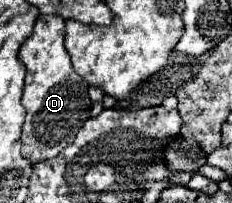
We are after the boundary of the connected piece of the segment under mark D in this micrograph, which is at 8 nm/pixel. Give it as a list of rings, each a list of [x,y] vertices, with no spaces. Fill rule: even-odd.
[[[39,16],[33,34],[19,50],[19,58],[27,68],[21,100],[27,110],[23,124],[23,156],[29,158],[31,164],[55,158],[65,146],[73,142],[83,122],[91,116],[91,100],[87,94],[89,86],[73,70],[69,54],[63,48],[63,38],[65,20],[61,16]]]

